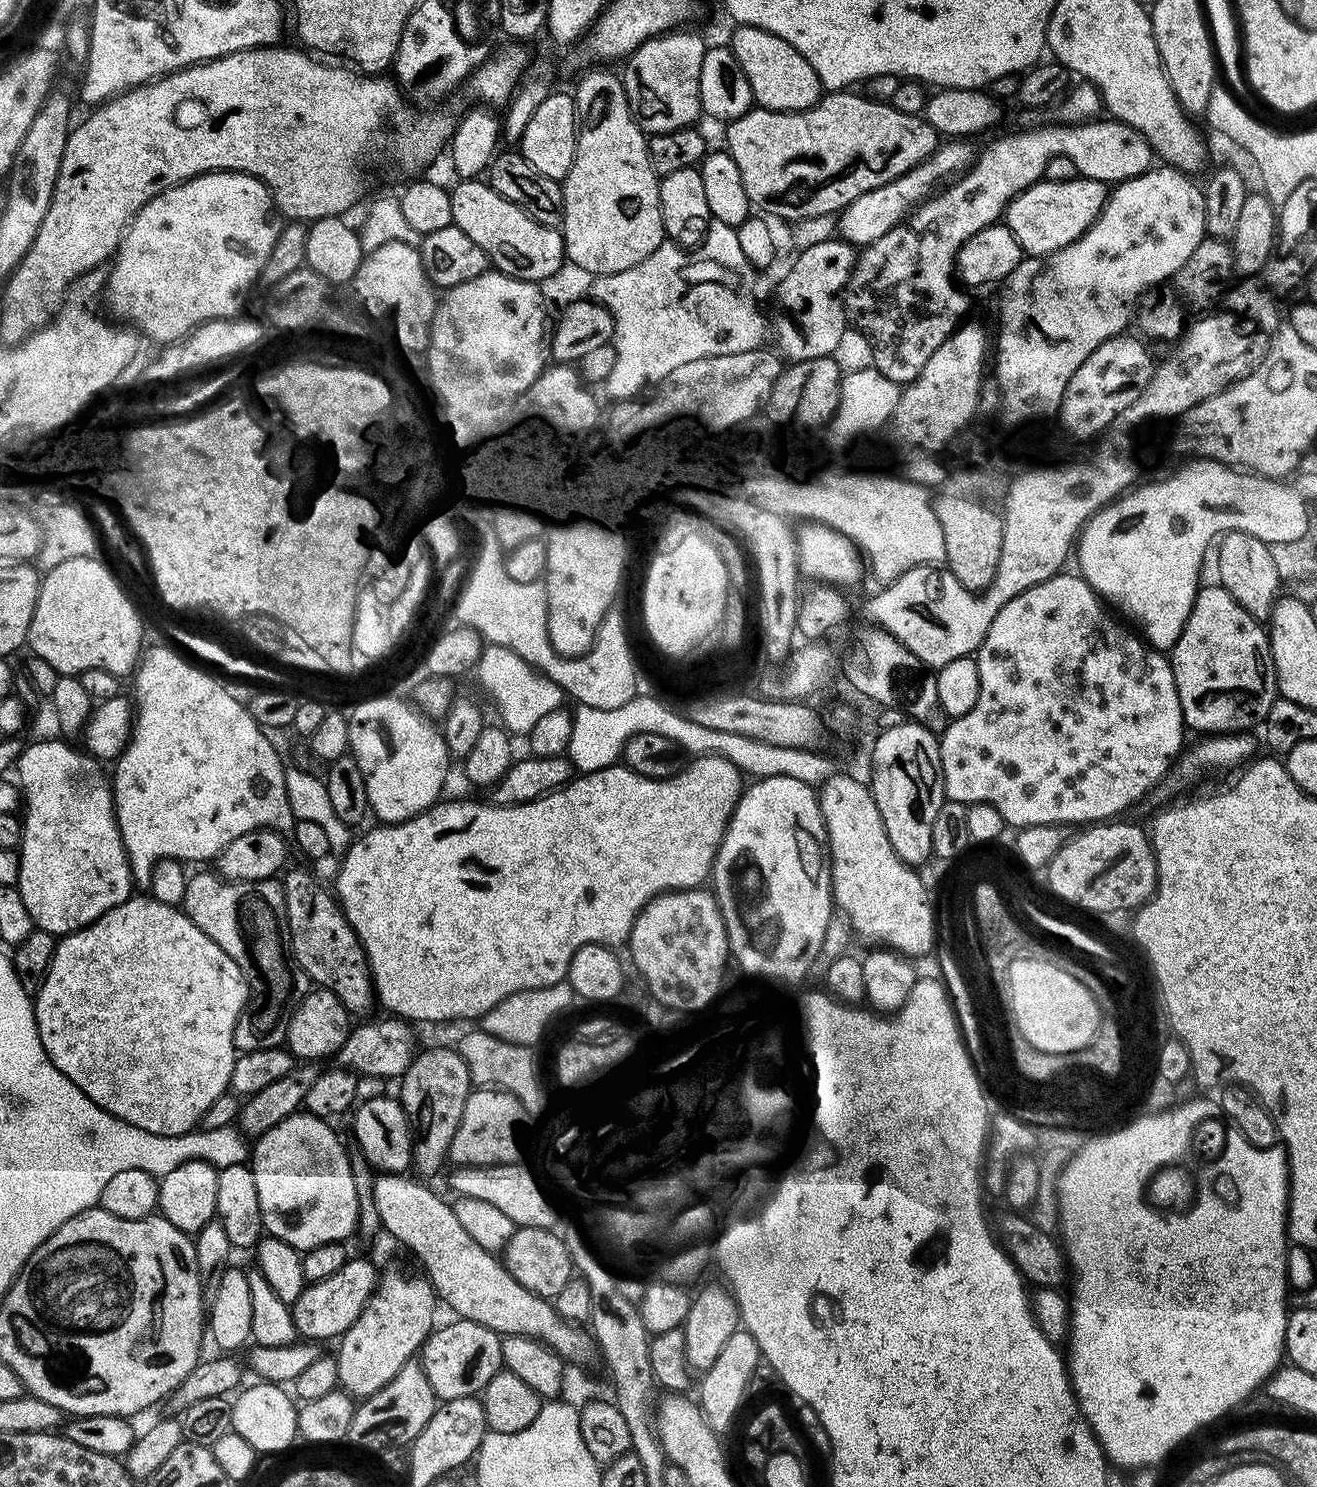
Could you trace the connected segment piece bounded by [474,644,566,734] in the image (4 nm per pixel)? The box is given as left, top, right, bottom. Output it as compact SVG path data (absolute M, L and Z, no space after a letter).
M488 644L481 647L474 675L480 679L481 686L496 699L496 708L500 711L499 723L512 734L527 734L534 726L534 722L542 718L542 714L553 712L566 700L562 689L549 676L537 672L531 664L518 658L518 654L514 654L514 650L506 646Z

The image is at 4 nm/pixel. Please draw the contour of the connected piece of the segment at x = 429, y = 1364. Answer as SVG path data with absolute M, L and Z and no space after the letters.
M459 1318L453 1321L453 1324L448 1324L445 1328L437 1327L418 1353L418 1363L440 1402L483 1393L485 1386L501 1375L504 1368L500 1333L478 1322Z

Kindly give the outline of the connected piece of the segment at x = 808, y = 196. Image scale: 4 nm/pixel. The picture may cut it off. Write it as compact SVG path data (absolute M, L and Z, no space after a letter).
M856 90L829 91L827 94L821 95L818 103L801 112L771 112L768 108L753 106L749 112L742 114L742 118L731 121L727 128L728 144L726 144L726 150L734 158L734 166L738 166L738 174L742 174L742 186L746 186L746 198L749 205L769 217L777 216L778 219L785 220L785 222L814 218L817 214L839 214L843 212L846 206L850 206L850 202L854 202L854 198L858 198L870 190L878 190L892 180L897 180L898 177L906 175L911 168L918 166L926 158L935 154L936 149L942 143L940 133L934 130L934 126L930 126L930 122L924 120L923 115L903 112L893 108L891 103L871 99L864 94L859 96Z

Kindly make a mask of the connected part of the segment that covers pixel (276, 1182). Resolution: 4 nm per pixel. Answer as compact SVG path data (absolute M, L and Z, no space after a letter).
M307 1110L295 1112L292 1116L287 1116L282 1122L278 1122L278 1126L274 1126L274 1130L262 1134L259 1140L255 1141L254 1147L250 1152L250 1167L254 1174L254 1187L258 1190L258 1210L262 1210L262 1222L264 1223L265 1233L278 1238L282 1242L286 1242L290 1246L294 1246L297 1252L301 1254L308 1252L311 1248L348 1242L348 1239L354 1236L354 1233L357 1231L358 1196L354 1190L352 1171L348 1168L349 1149L347 1147L344 1148L343 1142L336 1137L335 1130L328 1124L331 1123L327 1119L314 1116Z

